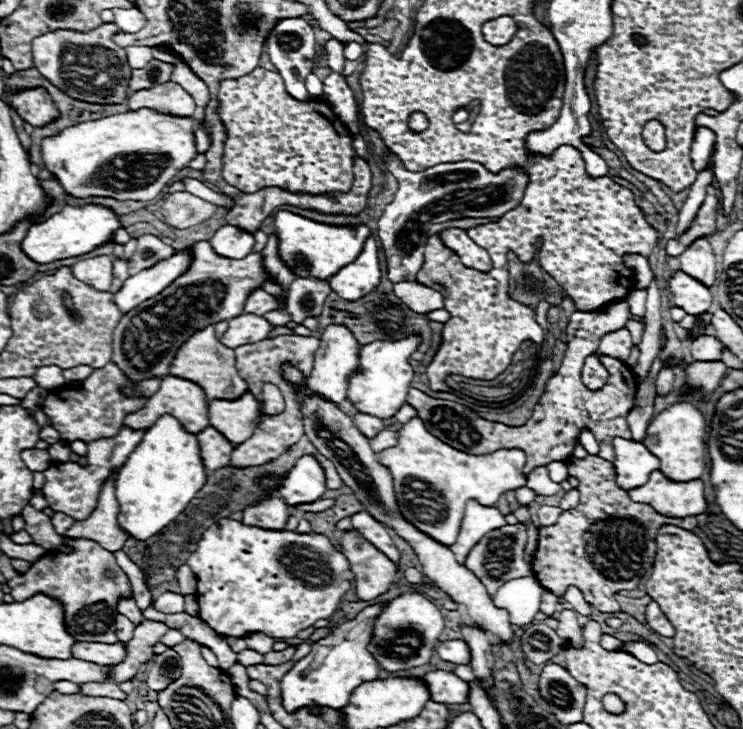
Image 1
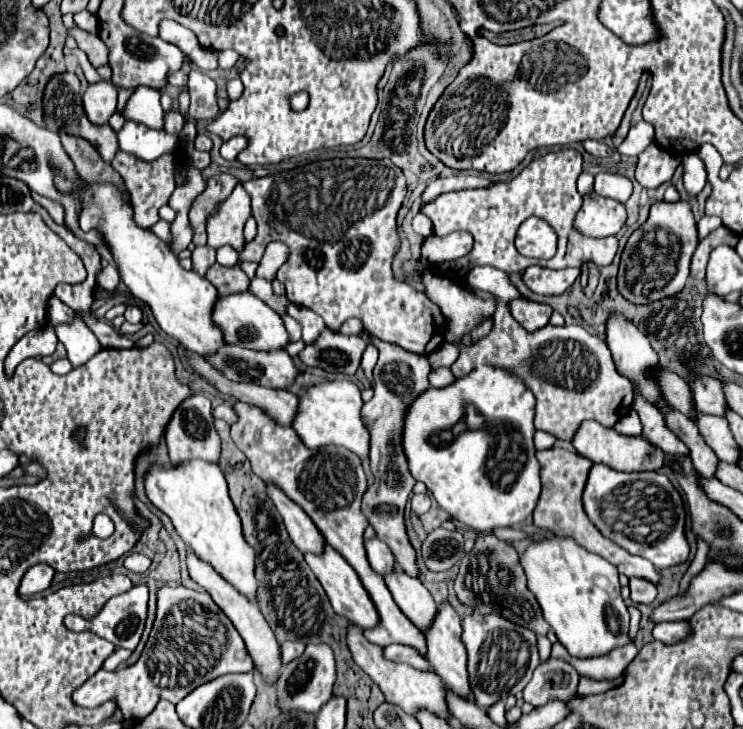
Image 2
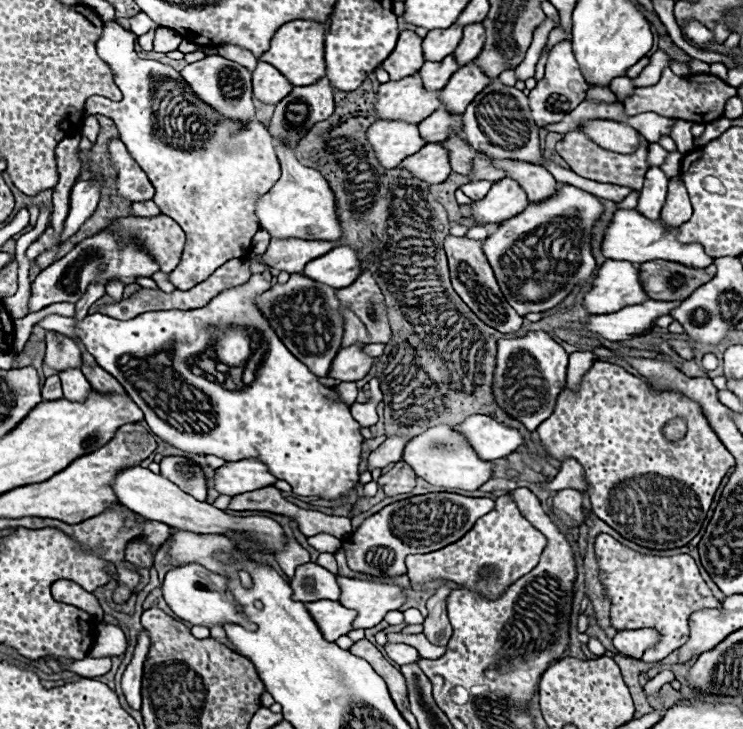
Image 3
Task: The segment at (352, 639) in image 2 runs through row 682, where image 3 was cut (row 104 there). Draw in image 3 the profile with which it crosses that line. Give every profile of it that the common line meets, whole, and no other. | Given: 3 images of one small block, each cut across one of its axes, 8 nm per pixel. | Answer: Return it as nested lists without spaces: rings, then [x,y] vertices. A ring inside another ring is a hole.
[[[418,72],[410,78],[382,84],[376,94],[376,112],[386,120],[402,118],[408,122],[422,122],[440,106],[440,94],[426,90]]]

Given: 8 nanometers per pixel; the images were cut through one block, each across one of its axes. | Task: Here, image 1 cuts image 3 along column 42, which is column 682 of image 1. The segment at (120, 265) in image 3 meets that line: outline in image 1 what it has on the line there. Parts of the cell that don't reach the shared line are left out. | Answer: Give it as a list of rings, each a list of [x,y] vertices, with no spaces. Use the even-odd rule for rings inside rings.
[[[678,270],[668,280],[668,290],[672,292],[672,300],[678,308],[684,308],[688,314],[704,314],[712,306],[712,292],[700,280],[690,274]]]

